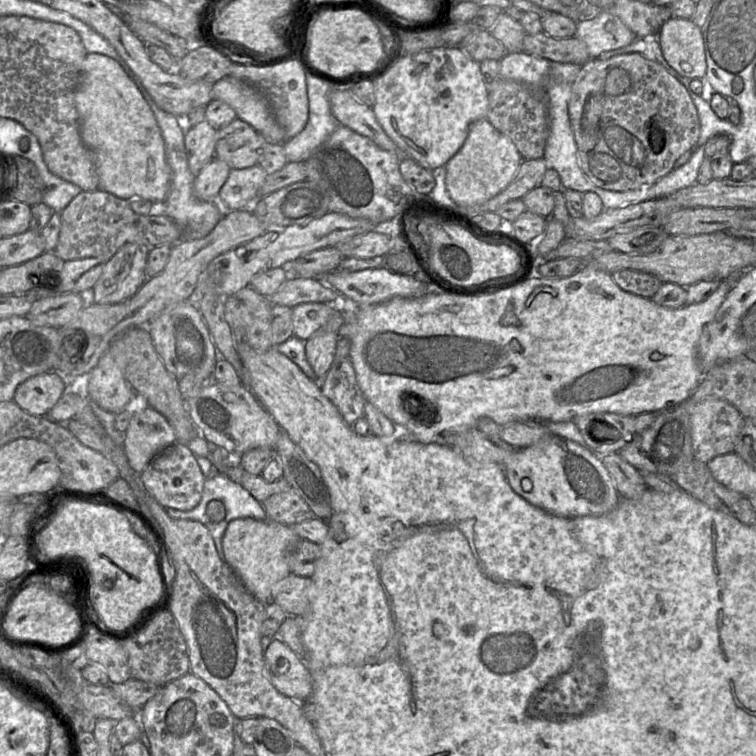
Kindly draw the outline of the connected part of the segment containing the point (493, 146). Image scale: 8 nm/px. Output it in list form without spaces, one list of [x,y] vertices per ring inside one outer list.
[[[486,118],[480,119],[471,125],[464,145],[444,166],[448,194],[459,206],[484,203],[511,183],[522,161],[514,143]]]

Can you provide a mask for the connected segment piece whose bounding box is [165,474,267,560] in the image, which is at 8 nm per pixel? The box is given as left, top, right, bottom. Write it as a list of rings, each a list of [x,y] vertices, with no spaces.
[[[216,474],[205,478],[202,497],[198,505],[189,511],[165,508],[167,514],[174,519],[194,520],[202,523],[212,536],[219,557],[225,560],[222,539],[230,521],[238,518],[267,519],[263,504],[258,502],[246,489],[233,482],[225,474]]]

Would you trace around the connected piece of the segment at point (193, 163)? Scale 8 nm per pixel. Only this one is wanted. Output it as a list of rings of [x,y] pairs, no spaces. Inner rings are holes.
[[[206,120],[194,125],[184,135],[188,167],[196,177],[215,158],[215,145],[218,130]]]

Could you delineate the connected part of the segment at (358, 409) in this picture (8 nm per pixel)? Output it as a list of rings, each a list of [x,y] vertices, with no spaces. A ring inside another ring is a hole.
[[[350,357],[334,359],[324,379],[318,379],[322,394],[338,409],[343,420],[352,426],[364,416],[365,398],[357,383]]]

